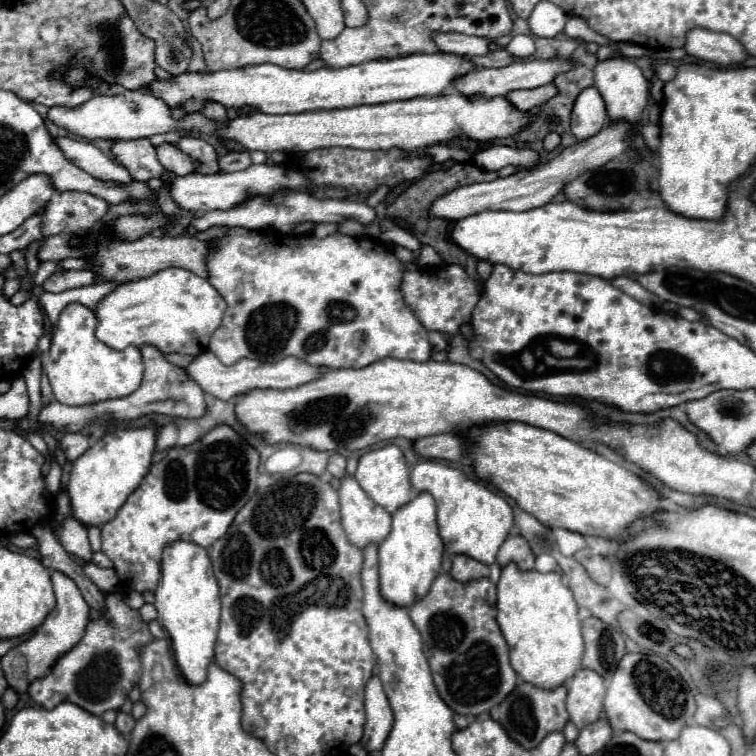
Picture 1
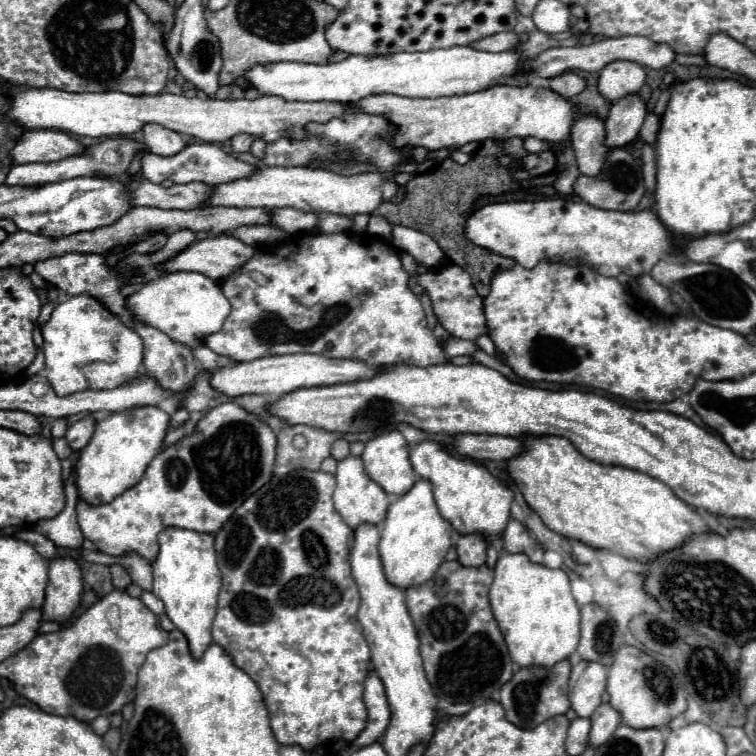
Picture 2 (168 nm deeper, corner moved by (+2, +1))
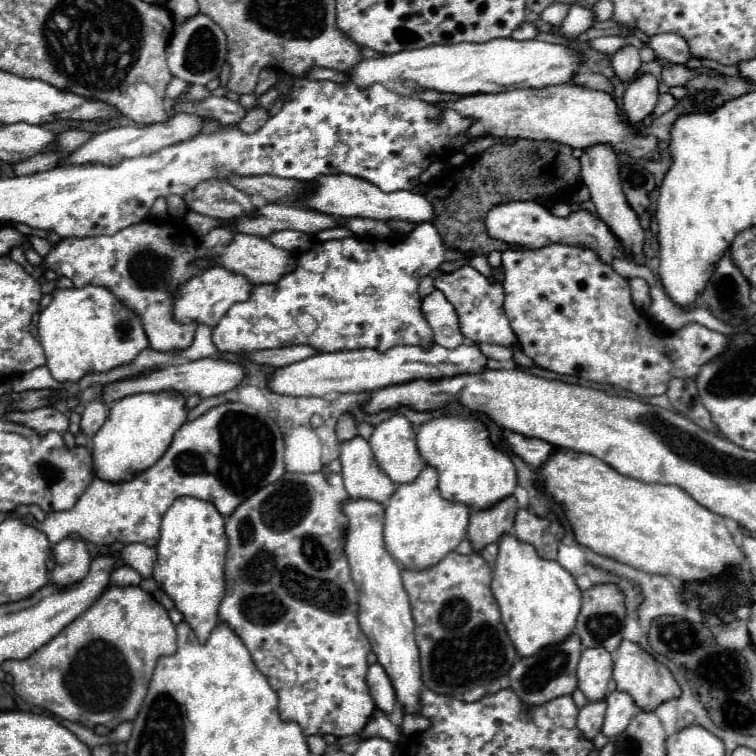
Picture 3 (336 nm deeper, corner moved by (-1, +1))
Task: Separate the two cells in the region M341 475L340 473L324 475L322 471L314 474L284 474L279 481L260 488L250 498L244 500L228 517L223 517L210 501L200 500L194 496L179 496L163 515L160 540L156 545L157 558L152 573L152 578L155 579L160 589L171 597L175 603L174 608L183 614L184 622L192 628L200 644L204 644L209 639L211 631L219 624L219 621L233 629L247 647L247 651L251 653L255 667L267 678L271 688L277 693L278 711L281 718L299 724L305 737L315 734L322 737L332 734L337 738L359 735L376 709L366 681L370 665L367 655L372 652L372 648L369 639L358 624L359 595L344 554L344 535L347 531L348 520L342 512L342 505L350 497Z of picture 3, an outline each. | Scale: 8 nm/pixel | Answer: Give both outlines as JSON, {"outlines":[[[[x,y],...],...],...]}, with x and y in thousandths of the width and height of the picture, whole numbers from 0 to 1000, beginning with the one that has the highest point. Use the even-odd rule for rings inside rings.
{"outlines":[[[[426,623],[415,627],[376,627],[362,640],[344,646],[331,659],[323,661],[312,675],[298,684],[298,701],[302,709],[299,745],[296,750],[299,783],[288,807],[291,823],[296,823],[327,856],[337,882],[353,897],[358,910],[368,921],[368,940],[377,954],[392,955],[401,966],[403,975],[411,972],[430,974],[439,971],[446,976],[476,971],[497,938],[485,907],[485,888],[488,877],[485,866],[492,862],[488,845],[474,825],[475,787],[472,776],[464,765],[464,754],[455,733],[455,708],[459,702],[460,688],[452,677],[452,668],[463,657],[456,647],[452,627],[429,628]]],[[[237,656],[216,681],[201,765],[226,790],[265,852],[290,825],[288,807],[299,783],[296,750],[302,724],[298,684],[282,665],[257,656]]]]}

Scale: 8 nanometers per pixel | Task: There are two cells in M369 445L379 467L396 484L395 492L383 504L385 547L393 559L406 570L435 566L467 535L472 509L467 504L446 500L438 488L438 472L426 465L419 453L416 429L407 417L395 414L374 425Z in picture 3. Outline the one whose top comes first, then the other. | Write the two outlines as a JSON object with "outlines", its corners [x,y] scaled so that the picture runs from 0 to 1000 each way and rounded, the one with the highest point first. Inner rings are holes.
{"outlines":[[[[533,546],[522,548],[513,556],[495,562],[487,585],[491,589],[496,610],[524,642],[546,638],[563,618],[563,611],[553,595],[550,567],[546,566]]],[[[563,615],[546,638],[524,642],[522,651],[507,667],[509,724],[537,754],[575,749],[614,714],[624,676],[618,667],[586,659],[579,646],[579,624]]]]}

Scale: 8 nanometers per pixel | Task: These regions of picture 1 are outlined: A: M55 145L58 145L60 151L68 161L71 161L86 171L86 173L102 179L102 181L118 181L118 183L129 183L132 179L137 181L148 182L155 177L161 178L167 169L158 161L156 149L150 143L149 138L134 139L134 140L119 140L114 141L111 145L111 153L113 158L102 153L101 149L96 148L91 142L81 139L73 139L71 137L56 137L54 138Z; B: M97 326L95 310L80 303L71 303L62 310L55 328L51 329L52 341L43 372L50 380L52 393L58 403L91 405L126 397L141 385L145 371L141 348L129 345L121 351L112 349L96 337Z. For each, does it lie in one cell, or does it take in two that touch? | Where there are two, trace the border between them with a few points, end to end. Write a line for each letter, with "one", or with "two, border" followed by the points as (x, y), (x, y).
A: two, border (113, 158), (128, 171), (132, 178)
B: one

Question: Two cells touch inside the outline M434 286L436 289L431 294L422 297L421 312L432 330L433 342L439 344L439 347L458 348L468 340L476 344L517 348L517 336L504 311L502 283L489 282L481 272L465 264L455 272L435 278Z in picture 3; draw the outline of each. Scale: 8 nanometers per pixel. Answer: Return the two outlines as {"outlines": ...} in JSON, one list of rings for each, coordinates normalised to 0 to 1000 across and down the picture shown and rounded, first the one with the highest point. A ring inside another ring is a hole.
{"outlines":[[[[615,349],[602,360],[583,362],[575,368],[574,378],[583,384],[591,397],[599,402],[606,415],[608,437],[616,450],[630,455],[656,455],[684,460],[684,444],[676,435],[667,411],[668,389],[664,374],[647,373],[636,360],[631,360],[622,349]]],[[[581,382],[558,393],[557,413],[571,437],[573,452],[581,459],[606,460],[616,454],[608,437],[606,415],[599,402]]]]}

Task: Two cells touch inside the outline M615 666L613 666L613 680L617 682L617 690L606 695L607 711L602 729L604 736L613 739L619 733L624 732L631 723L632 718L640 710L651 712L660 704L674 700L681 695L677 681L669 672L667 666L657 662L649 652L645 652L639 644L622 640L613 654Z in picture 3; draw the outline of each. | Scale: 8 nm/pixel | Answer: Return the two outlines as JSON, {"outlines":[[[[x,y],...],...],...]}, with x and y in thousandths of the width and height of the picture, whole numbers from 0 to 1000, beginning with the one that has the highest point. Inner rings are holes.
{"outlines":[[[[823,847],[811,865],[811,899],[816,902],[816,913],[829,915],[840,931],[854,942],[865,940],[873,931],[892,926],[901,919],[896,901],[882,881],[869,876],[858,862],[853,862],[845,852]]],[[[813,913],[802,919],[803,940],[796,964],[799,974],[811,978],[825,968],[836,950],[848,939],[827,914]]]]}

